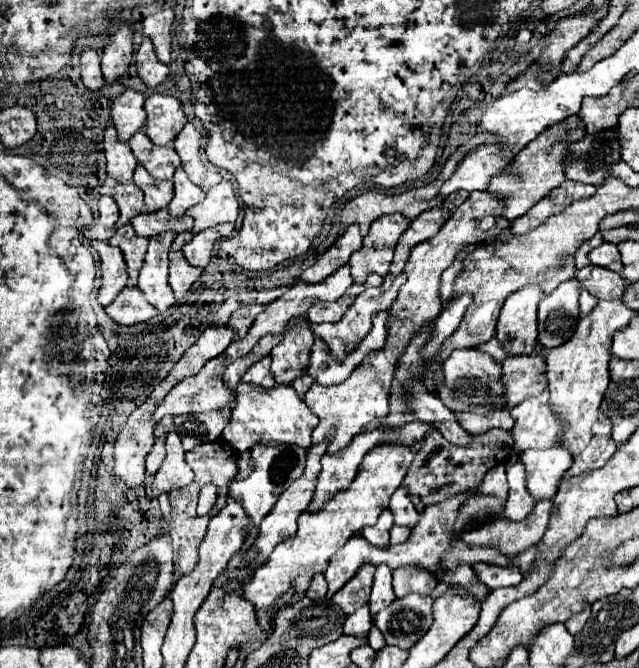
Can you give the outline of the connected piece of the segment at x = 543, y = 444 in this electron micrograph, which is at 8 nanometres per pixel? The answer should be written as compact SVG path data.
M548 389L538 397L524 399L510 409L510 415L514 417L514 451L552 447L564 431L564 423L548 407Z

